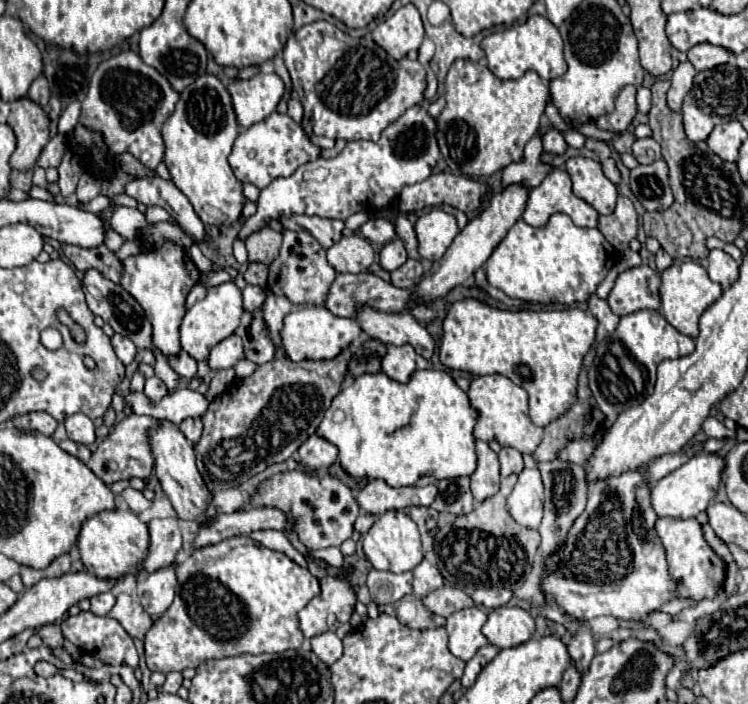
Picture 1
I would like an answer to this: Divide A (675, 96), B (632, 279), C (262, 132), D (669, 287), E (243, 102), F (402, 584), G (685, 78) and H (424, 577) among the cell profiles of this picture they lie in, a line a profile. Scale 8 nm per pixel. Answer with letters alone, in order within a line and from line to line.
A G
B
C
D
E
F
H

